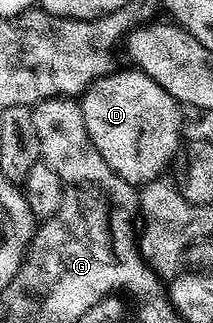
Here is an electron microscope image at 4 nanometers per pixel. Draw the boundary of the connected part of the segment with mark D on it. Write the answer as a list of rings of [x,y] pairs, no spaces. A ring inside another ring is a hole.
[[[116,69],[103,78],[97,79],[82,95],[81,105],[85,116],[85,128],[89,132],[89,140],[95,145],[97,152],[101,152],[101,156],[105,156],[105,164],[109,164],[109,168],[113,168],[113,172],[117,172],[117,176],[121,176],[126,182],[139,188],[160,177],[166,171],[163,169],[174,158],[176,161],[181,150],[179,137],[183,134],[182,112],[184,113],[184,111],[181,109],[180,102],[173,96],[169,96],[169,92],[165,92],[165,88],[161,88],[161,84],[157,84],[139,70],[126,69]]]

